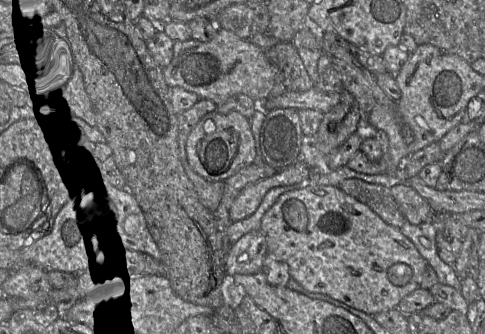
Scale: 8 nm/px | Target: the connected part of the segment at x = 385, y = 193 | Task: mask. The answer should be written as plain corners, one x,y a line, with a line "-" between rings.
356,178
343,181
339,188
366,204
389,225
397,228
403,226
405,218
397,206
390,188

